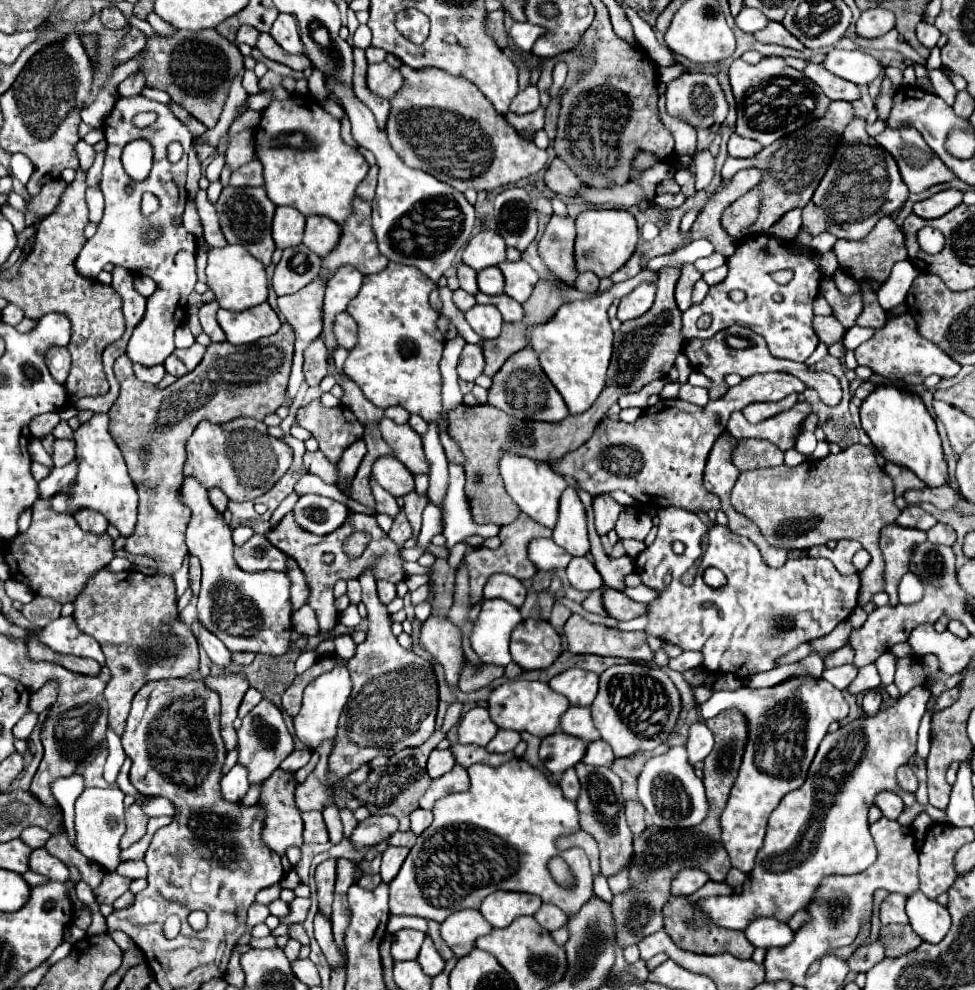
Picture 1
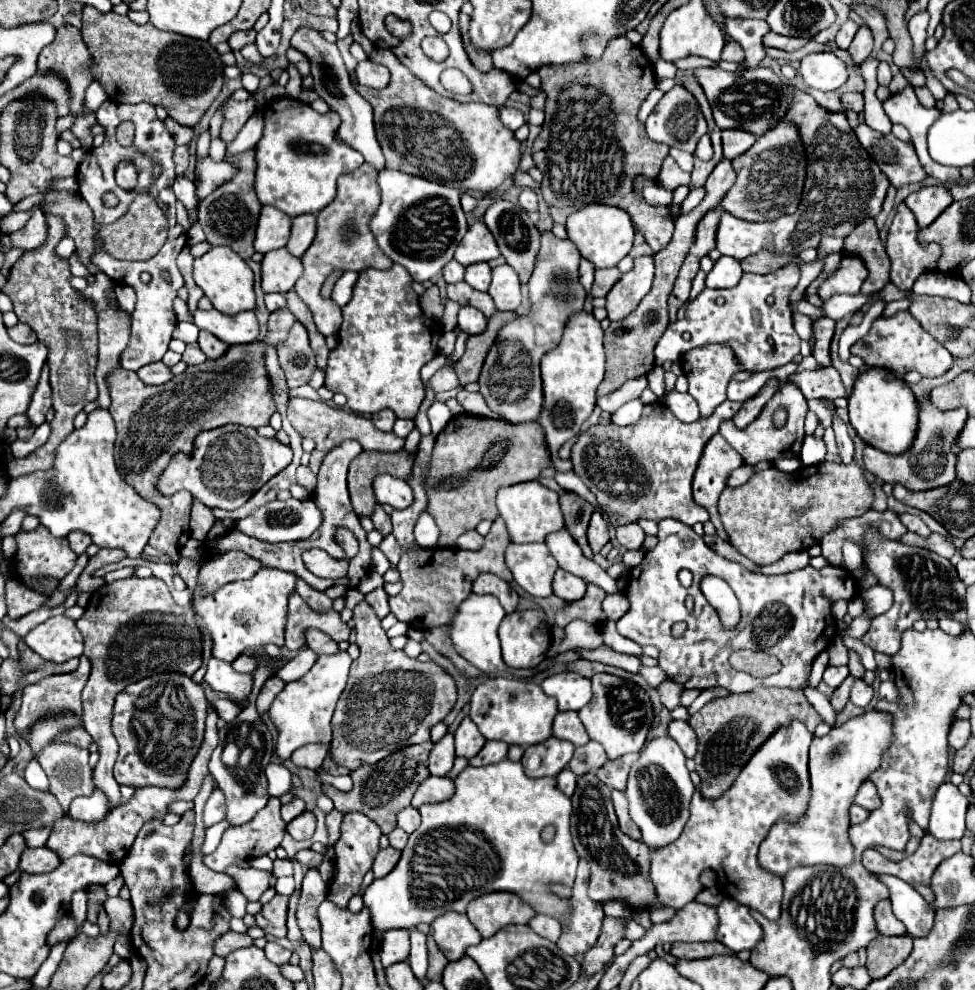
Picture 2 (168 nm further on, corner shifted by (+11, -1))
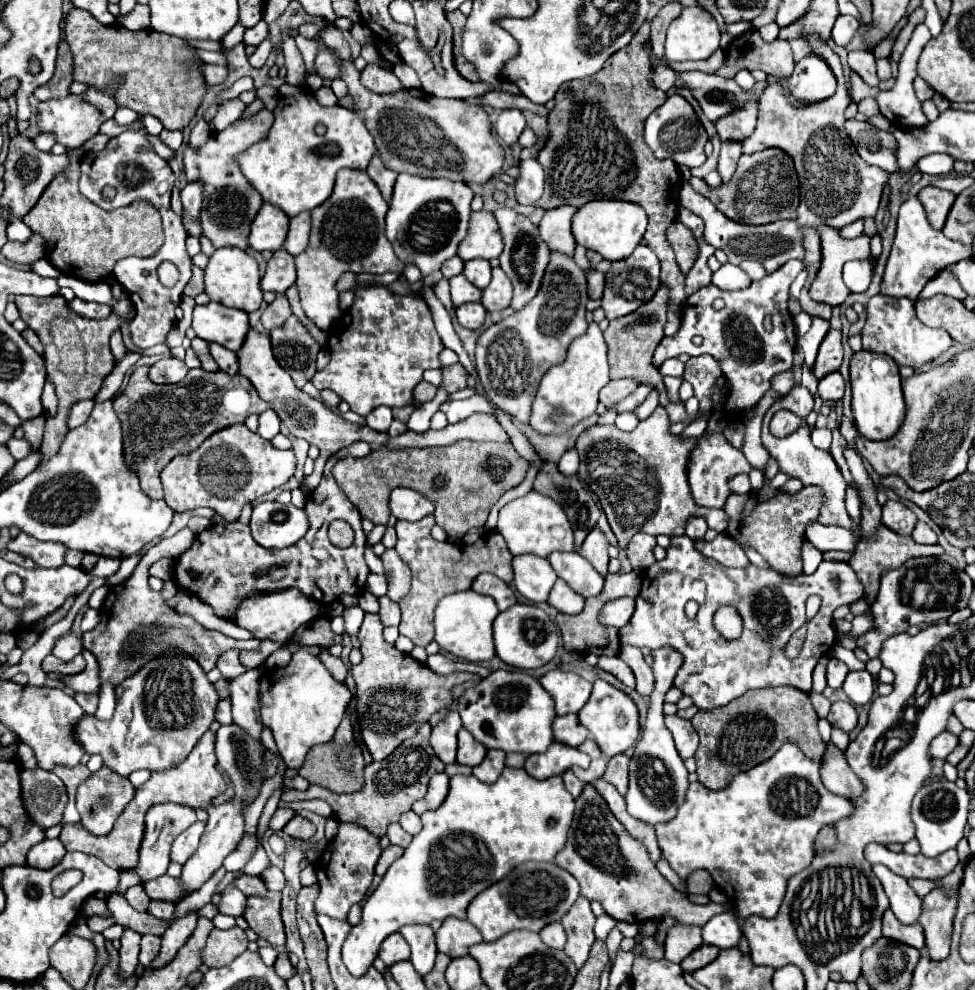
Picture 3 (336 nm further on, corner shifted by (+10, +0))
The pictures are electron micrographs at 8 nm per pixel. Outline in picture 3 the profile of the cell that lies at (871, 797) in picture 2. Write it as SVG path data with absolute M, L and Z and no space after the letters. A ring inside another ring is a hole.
M829 744L827 760L821 764L821 780L827 790L831 790L833 794L845 796L849 800L859 798L865 790L865 786L857 778L857 774L853 774L853 770L849 770L845 756L841 752L837 752L835 746L831 746L831 744Z

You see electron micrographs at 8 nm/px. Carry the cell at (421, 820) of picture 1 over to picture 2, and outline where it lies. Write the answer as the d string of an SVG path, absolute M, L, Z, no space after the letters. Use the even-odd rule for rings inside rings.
M406 807L398 813L398 827L402 827L406 833L414 833L420 827L420 813L414 807Z

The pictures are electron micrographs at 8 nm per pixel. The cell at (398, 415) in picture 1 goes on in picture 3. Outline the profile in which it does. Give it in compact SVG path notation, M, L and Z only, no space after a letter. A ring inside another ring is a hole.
M379 406L367 416L367 426L379 432L387 432L391 422L393 422L393 416L391 416L391 408L387 406Z

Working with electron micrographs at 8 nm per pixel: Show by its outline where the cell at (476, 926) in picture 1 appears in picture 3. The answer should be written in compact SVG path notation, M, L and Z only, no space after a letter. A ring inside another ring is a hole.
M453 916L443 920L443 924L435 932L435 936L437 936L439 952L449 954L451 958L467 956L469 948L473 944L483 942L479 930L469 920L461 920L461 918L453 918Z

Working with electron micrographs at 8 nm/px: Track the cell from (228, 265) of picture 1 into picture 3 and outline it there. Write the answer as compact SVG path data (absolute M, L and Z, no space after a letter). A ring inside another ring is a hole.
M219 248L211 254L205 268L205 294L223 306L253 312L263 302L263 292L259 288L259 268L257 262L239 248Z

